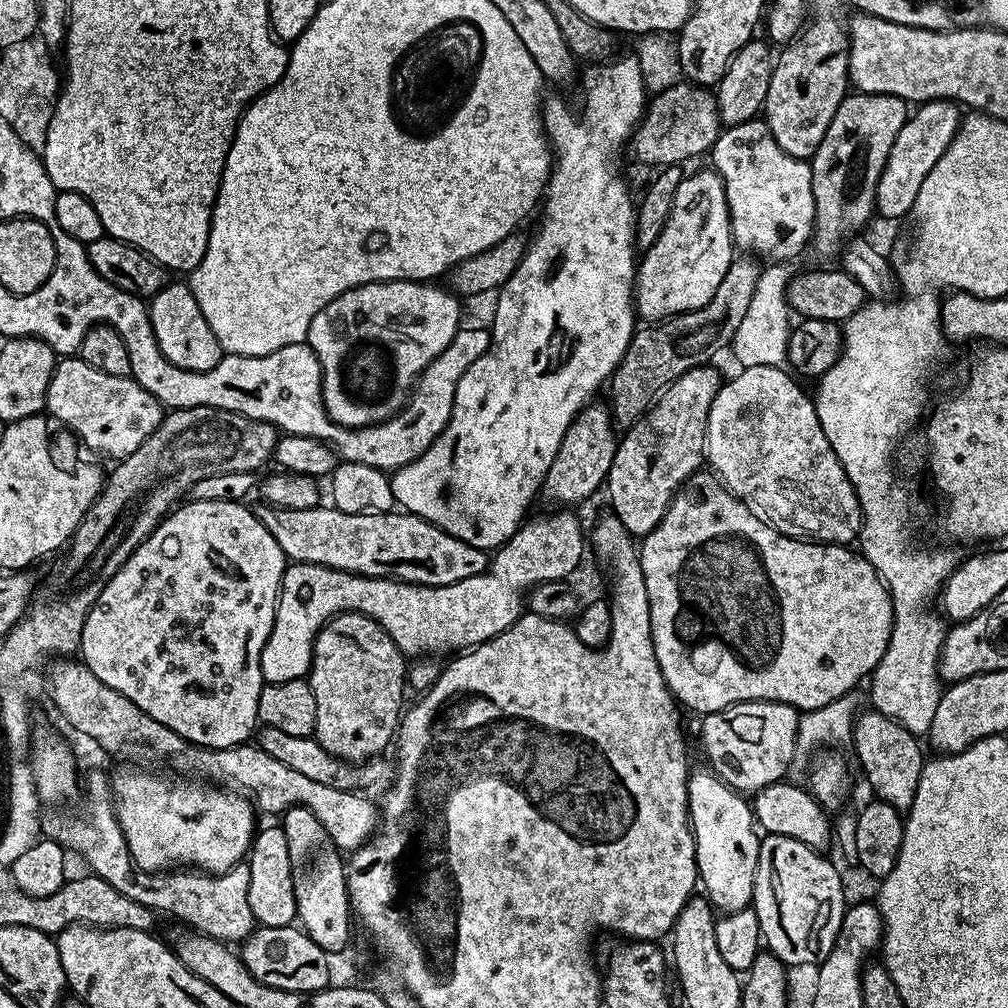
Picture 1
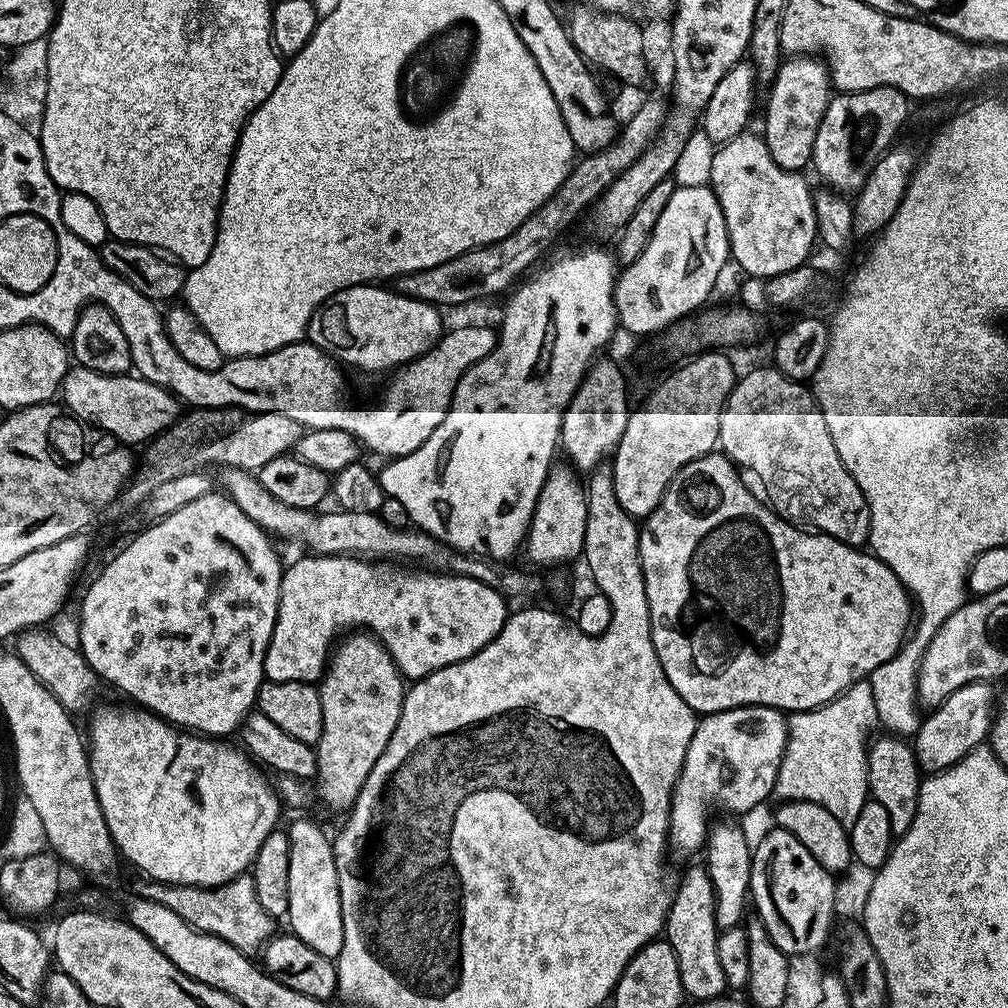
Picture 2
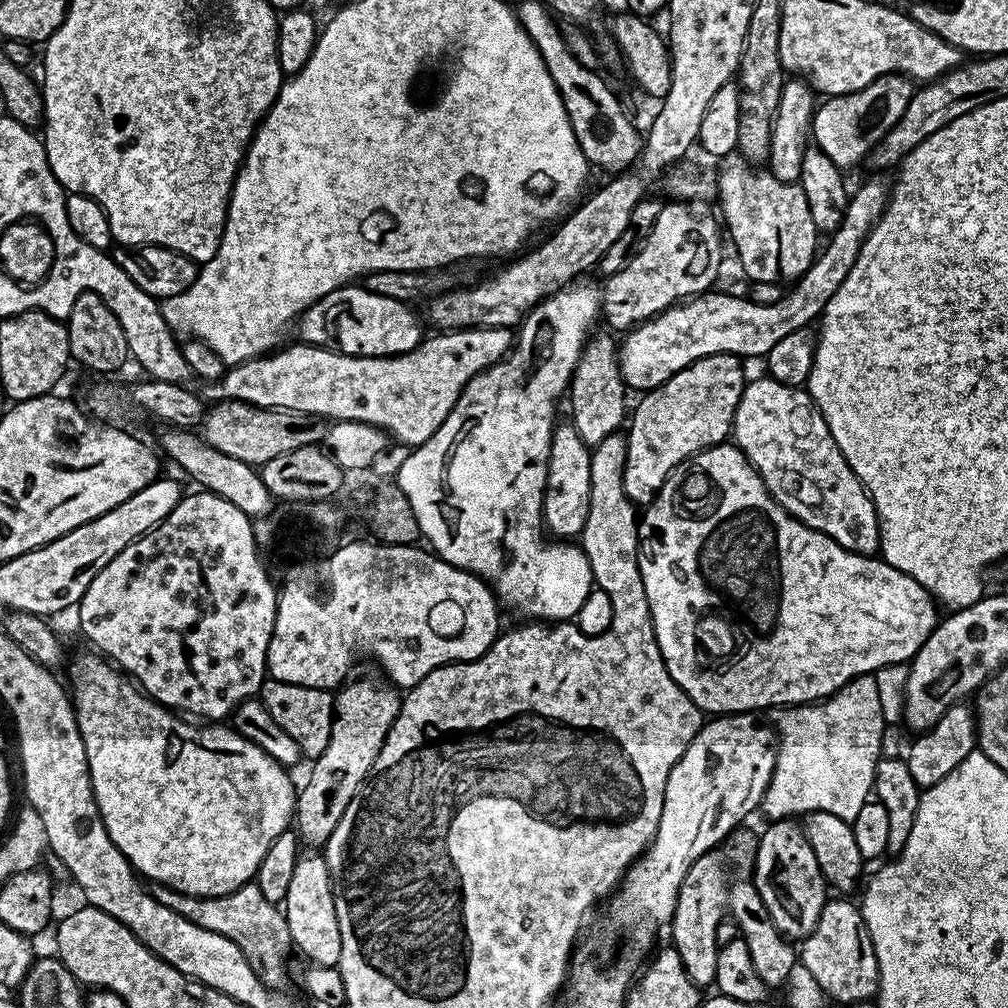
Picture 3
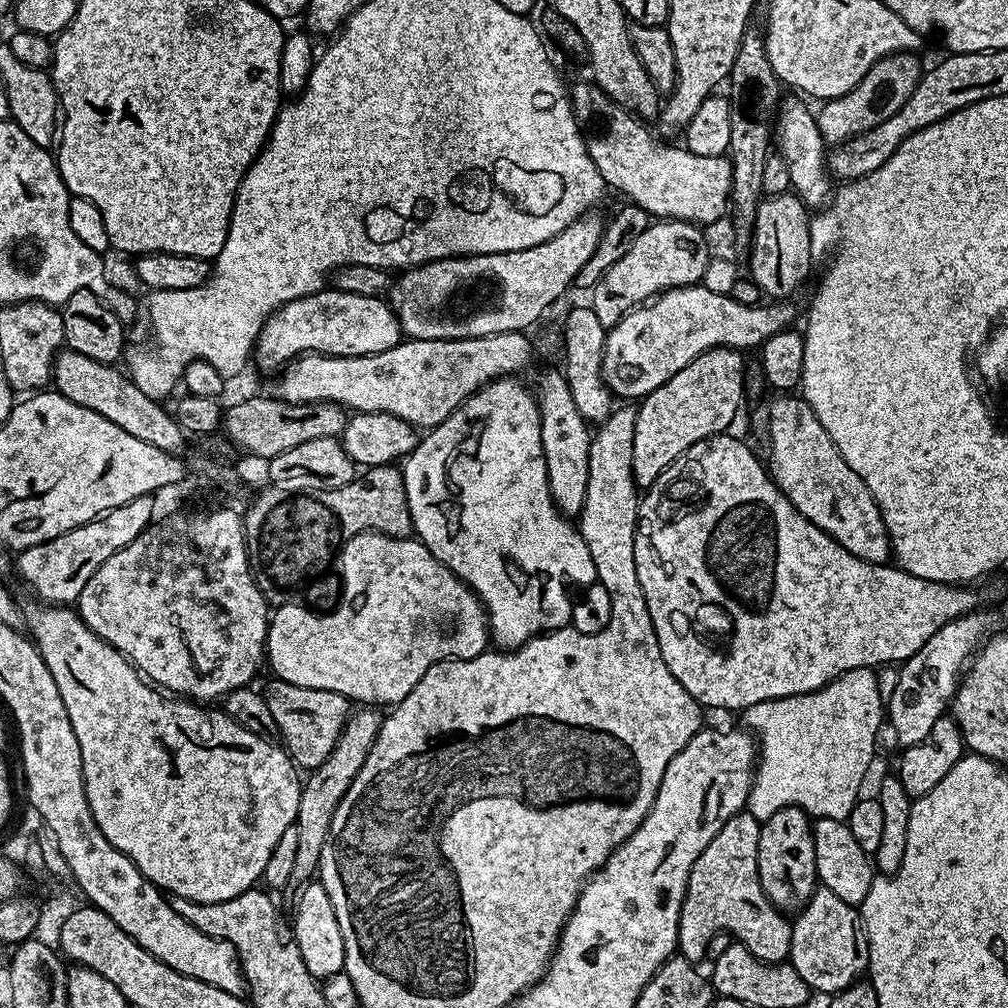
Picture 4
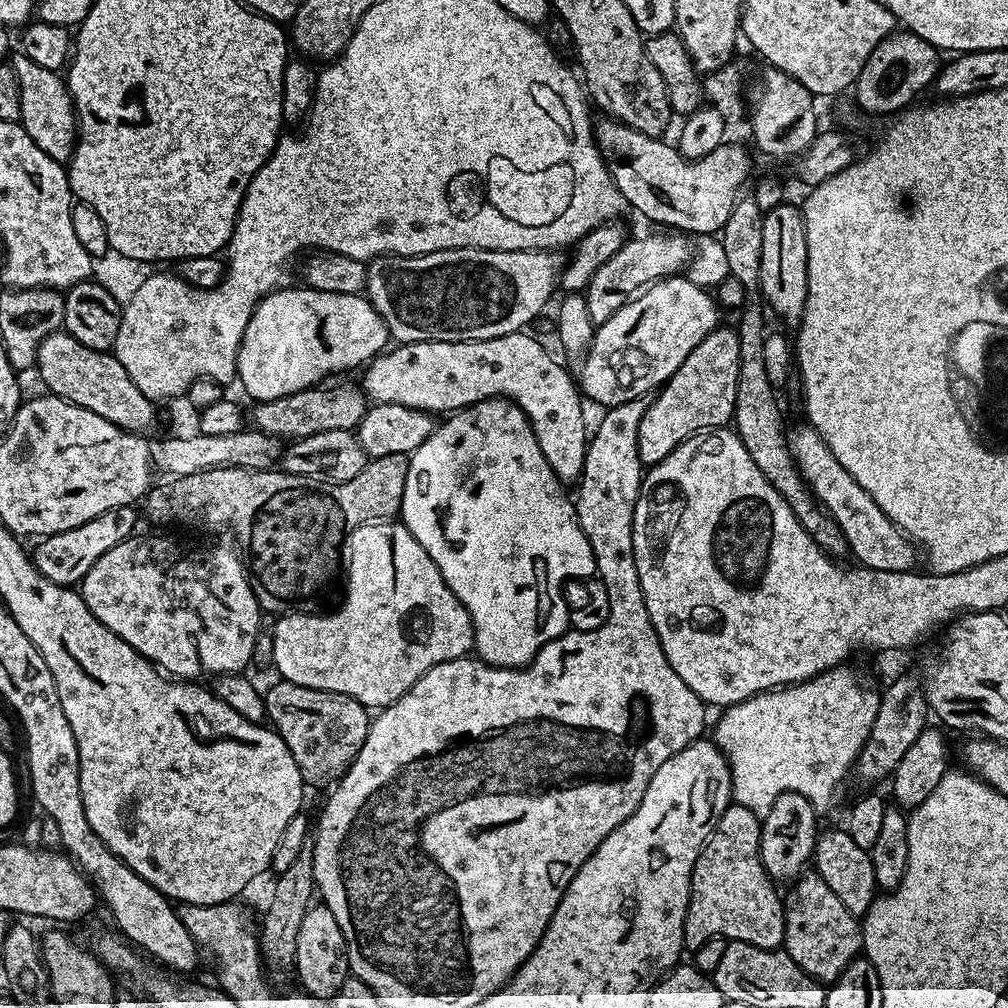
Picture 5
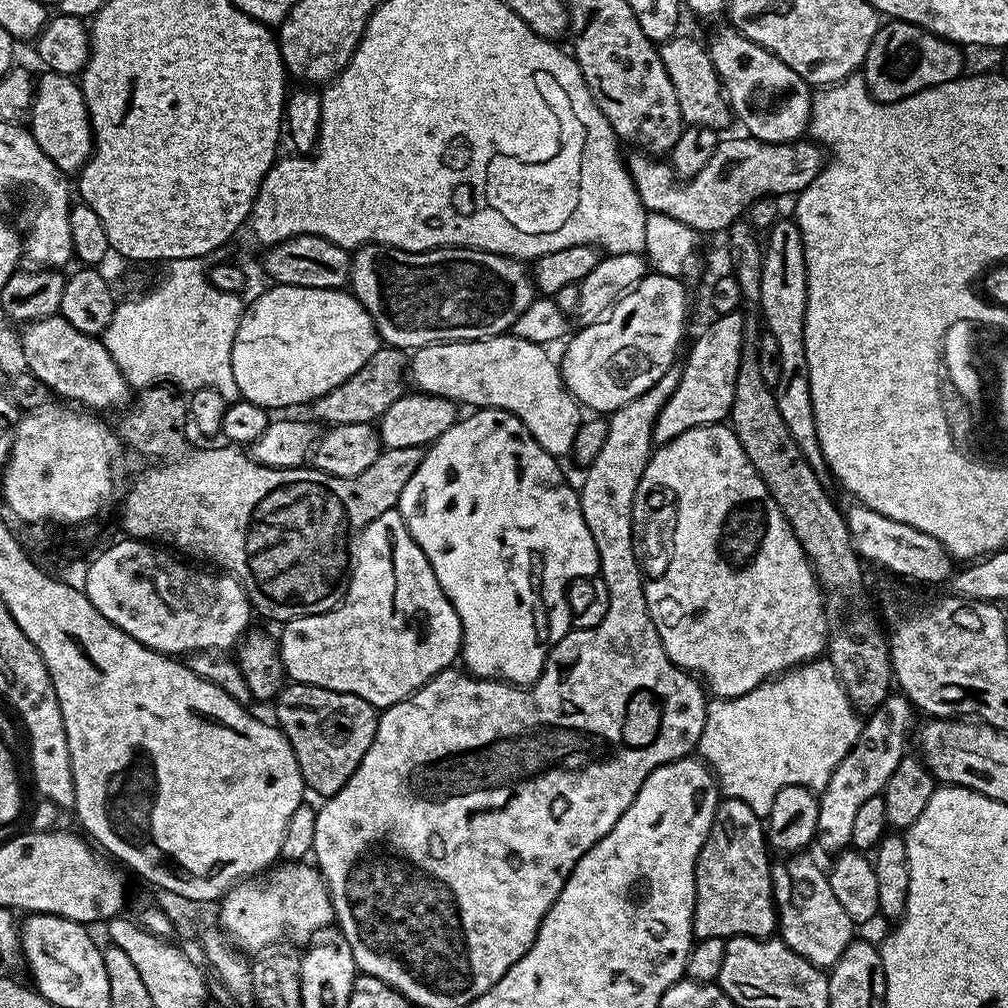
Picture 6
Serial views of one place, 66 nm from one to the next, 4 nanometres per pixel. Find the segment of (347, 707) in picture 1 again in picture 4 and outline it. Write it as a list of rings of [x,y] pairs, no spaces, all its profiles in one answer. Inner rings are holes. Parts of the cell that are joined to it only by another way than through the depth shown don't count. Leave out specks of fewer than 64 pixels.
[[[360,706],[349,715],[344,724],[342,734],[326,762],[322,766],[311,769],[307,773],[300,789],[298,798],[298,814],[295,828],[298,830],[298,851],[294,857],[294,870],[290,873],[289,885],[303,886],[317,875],[320,859],[322,858],[322,845],[326,842],[326,834],[330,832],[330,822],[338,802],[346,794],[350,782],[362,770],[362,762],[366,762],[366,754],[370,754],[370,746],[374,746],[376,735],[380,729],[381,713],[372,706]]]

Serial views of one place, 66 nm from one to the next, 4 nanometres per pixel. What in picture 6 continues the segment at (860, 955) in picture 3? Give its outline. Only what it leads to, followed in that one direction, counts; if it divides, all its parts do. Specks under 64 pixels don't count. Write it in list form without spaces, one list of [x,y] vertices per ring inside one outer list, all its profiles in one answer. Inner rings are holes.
[[[800,852],[772,864],[772,898],[776,906],[777,931],[779,939],[790,946],[796,954],[806,958],[816,968],[826,970],[836,964],[842,950],[854,938],[852,931],[855,931],[856,926],[846,914],[846,910],[839,905],[834,890],[830,887],[827,871],[823,867],[820,868],[812,857],[806,855],[808,854]]]

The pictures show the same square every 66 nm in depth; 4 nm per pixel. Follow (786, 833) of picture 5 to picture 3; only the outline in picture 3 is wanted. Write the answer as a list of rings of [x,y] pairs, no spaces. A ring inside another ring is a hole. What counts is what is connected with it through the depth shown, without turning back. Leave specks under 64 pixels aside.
[[[792,818],[773,820],[767,826],[756,841],[754,883],[774,926],[789,940],[800,942],[812,935],[830,892],[803,827]]]

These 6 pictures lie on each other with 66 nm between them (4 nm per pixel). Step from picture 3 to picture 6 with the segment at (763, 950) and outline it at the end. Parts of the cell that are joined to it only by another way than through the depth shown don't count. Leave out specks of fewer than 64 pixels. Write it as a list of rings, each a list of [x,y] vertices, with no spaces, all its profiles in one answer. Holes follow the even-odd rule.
[[[727,798],[721,799],[720,805],[716,807],[714,822],[710,826],[710,834],[702,846],[700,857],[696,859],[696,905],[692,911],[692,930],[697,937],[719,936],[721,938],[731,938],[733,936],[759,936],[761,938],[768,938],[777,931],[776,906],[773,904],[772,898],[772,864],[770,859],[768,860],[768,855],[770,855],[770,849],[766,839],[766,828],[762,823],[761,816],[754,814],[754,810],[750,810],[750,806],[746,802]]]

